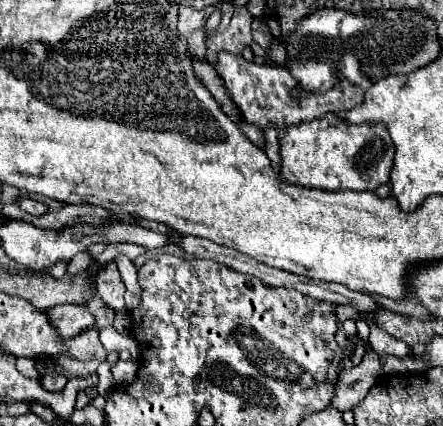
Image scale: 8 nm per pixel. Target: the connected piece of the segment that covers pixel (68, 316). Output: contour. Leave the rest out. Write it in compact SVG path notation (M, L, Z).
M56 305L46 311L50 317L50 325L58 329L58 335L64 339L70 339L78 335L82 329L88 329L94 325L94 317L90 315L86 305Z

